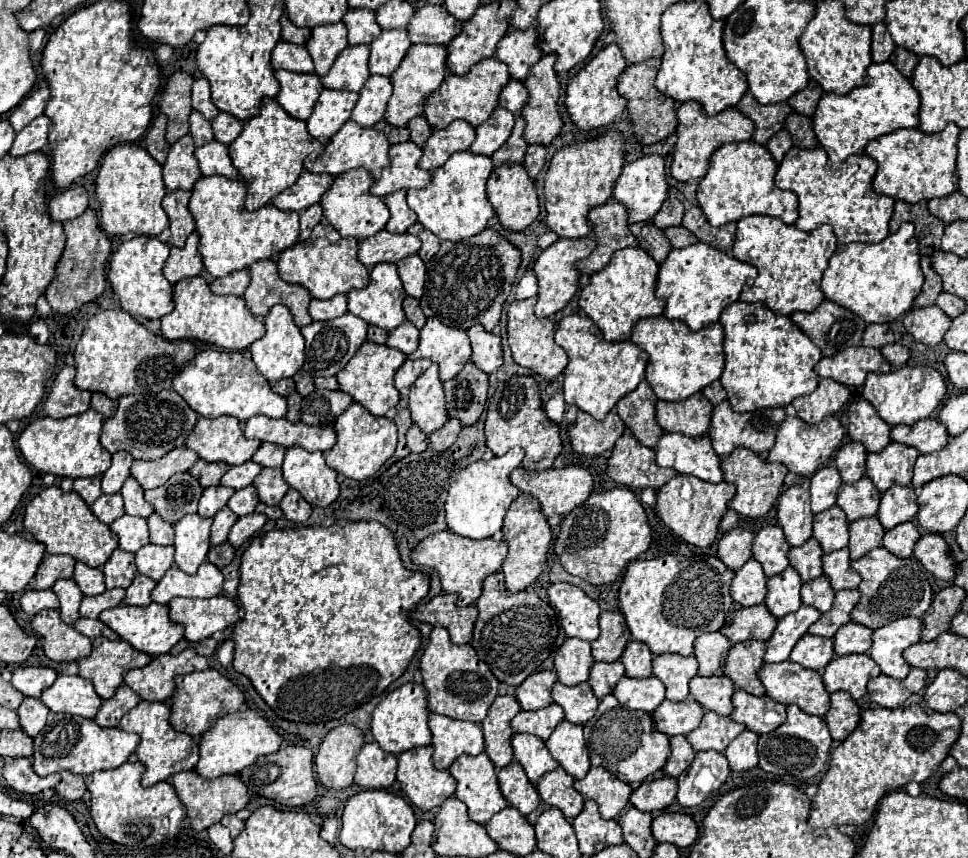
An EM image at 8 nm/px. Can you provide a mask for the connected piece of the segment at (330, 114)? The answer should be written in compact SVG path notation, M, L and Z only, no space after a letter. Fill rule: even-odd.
M324 88L312 116L306 120L308 132L318 140L328 140L350 118L350 112L358 100L356 92L328 90Z

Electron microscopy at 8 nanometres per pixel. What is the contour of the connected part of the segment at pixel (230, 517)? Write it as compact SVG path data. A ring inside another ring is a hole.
M224 506L220 512L216 512L214 524L210 530L210 544L216 546L216 544L226 542L226 536L228 536L228 532L236 520L238 520L238 516L234 512L230 512L228 506Z

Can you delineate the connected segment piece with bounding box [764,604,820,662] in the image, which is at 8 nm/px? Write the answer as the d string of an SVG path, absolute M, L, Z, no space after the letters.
M804 604L794 614L786 614L786 618L780 618L774 634L766 642L764 662L788 660L794 644L808 632L810 624L814 624L818 618L820 618L820 612Z

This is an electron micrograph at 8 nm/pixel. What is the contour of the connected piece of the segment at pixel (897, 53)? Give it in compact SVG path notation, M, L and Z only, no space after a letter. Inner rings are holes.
M896 48L896 50L894 50L894 54L888 58L888 62L892 62L892 64L900 70L900 74L902 74L902 76L910 78L910 76L912 76L914 66L918 64L918 56L916 56L916 54L912 54L912 52L908 52L908 50Z

